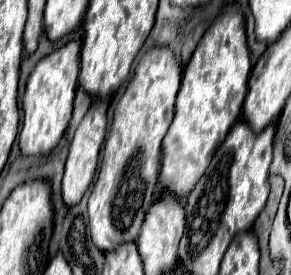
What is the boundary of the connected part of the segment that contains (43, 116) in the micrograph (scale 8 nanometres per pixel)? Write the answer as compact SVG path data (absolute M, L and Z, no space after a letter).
M71 41L65 47L43 57L33 69L23 97L23 127L19 133L21 155L25 157L49 155L63 139L73 113L73 97L77 91L79 51L81 45L77 41Z

